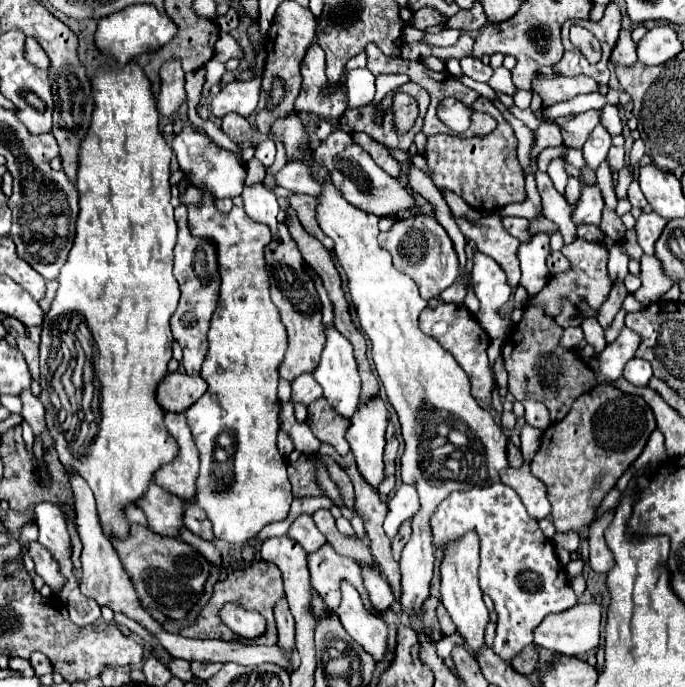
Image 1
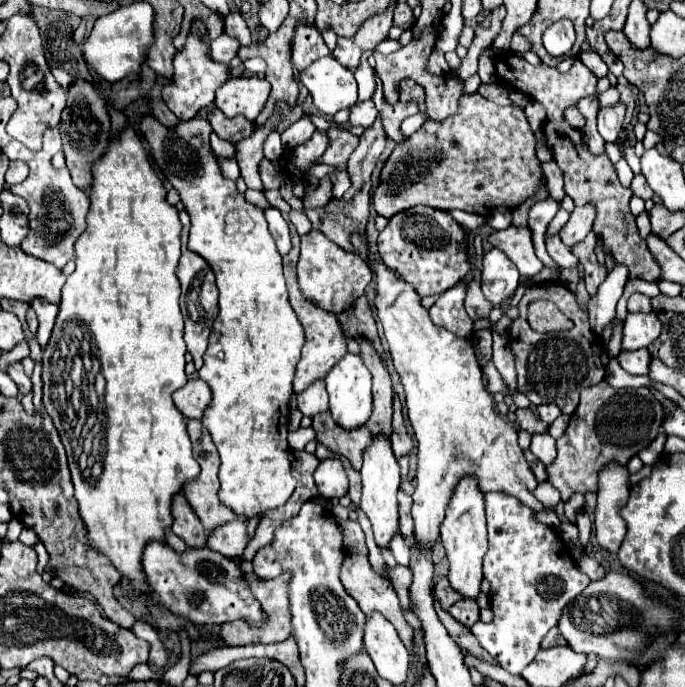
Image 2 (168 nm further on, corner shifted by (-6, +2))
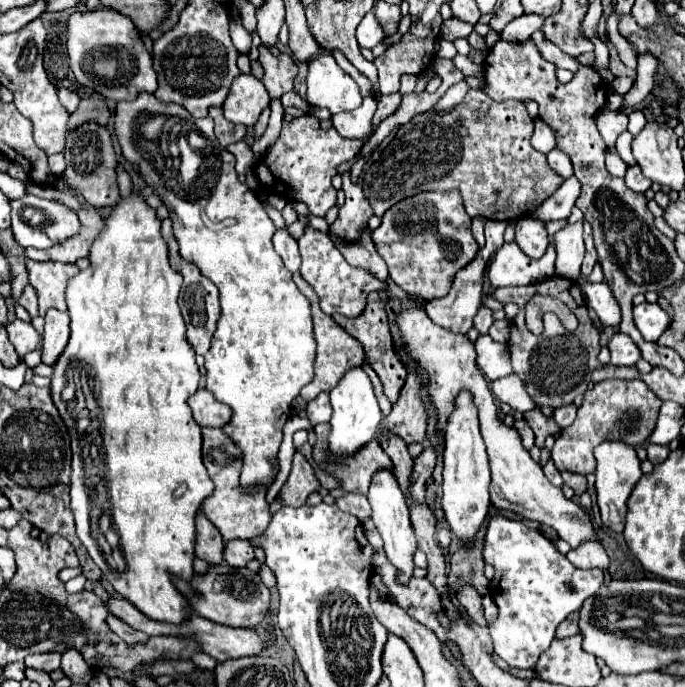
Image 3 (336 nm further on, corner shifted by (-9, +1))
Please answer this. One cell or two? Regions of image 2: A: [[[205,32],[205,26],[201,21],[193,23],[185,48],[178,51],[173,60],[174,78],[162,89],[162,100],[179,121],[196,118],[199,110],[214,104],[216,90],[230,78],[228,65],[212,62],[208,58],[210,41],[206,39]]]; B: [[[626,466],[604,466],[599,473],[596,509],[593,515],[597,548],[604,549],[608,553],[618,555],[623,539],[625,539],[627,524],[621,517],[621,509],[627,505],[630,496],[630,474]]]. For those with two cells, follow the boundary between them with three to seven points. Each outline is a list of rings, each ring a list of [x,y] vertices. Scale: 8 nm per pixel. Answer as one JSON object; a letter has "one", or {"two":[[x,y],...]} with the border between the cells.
{"A":"one","B":"one"}

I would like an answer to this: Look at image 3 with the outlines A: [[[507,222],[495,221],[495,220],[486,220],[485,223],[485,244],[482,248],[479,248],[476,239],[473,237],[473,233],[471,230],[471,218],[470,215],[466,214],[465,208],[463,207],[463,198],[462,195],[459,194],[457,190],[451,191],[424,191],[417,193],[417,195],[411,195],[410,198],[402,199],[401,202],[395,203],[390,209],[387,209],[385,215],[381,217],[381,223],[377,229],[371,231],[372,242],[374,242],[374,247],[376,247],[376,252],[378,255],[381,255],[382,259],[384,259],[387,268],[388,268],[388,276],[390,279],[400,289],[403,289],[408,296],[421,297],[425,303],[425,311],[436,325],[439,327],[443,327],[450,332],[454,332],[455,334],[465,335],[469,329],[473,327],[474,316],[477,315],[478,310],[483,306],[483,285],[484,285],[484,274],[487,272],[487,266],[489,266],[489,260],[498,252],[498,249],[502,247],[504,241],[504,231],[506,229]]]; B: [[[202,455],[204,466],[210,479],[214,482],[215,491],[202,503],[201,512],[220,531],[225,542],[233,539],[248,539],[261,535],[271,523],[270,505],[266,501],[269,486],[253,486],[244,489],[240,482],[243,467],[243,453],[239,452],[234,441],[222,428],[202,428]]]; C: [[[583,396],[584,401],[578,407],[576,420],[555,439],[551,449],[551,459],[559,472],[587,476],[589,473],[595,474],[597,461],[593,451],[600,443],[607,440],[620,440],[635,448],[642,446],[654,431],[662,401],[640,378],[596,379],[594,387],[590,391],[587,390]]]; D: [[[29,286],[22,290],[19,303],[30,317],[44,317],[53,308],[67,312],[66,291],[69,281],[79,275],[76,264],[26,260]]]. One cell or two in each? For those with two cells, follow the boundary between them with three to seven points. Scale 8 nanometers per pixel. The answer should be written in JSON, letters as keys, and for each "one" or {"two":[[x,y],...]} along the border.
{"A":{"two":[[479,248],[474,257],[453,276],[449,291],[443,296],[431,298],[426,302]]},"B":"one","C":"one","D":{"two":[[29,286],[36,293],[39,314]]}}

